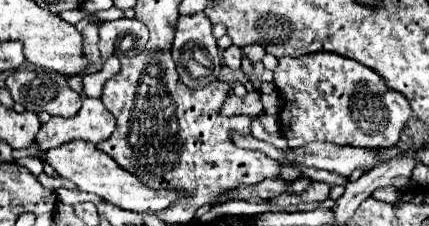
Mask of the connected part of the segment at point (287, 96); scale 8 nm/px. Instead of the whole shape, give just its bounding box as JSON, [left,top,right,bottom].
[274,52,412,148]

